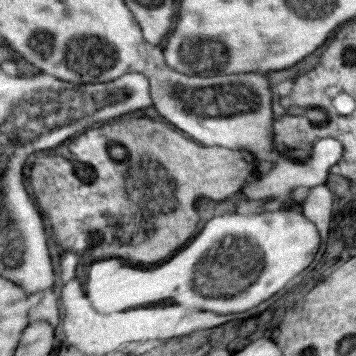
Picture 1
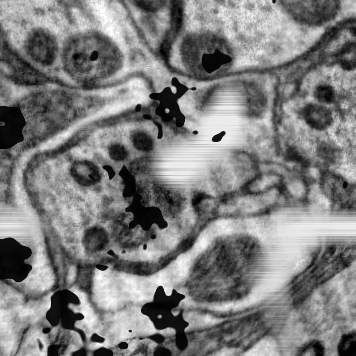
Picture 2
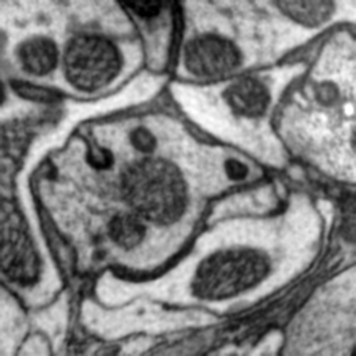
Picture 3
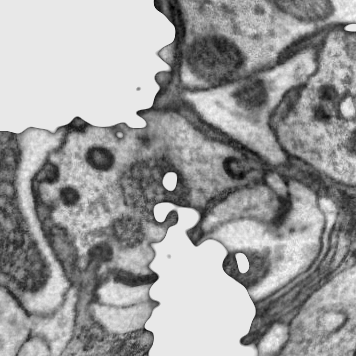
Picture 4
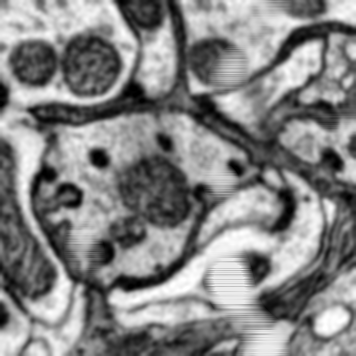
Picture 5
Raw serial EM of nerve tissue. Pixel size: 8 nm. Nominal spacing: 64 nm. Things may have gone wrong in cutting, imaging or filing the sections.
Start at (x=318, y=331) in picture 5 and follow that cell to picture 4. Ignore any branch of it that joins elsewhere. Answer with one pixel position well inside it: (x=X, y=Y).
(x=333, y=319)

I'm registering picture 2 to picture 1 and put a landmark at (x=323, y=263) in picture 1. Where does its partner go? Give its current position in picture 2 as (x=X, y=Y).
(x=323, y=263)

